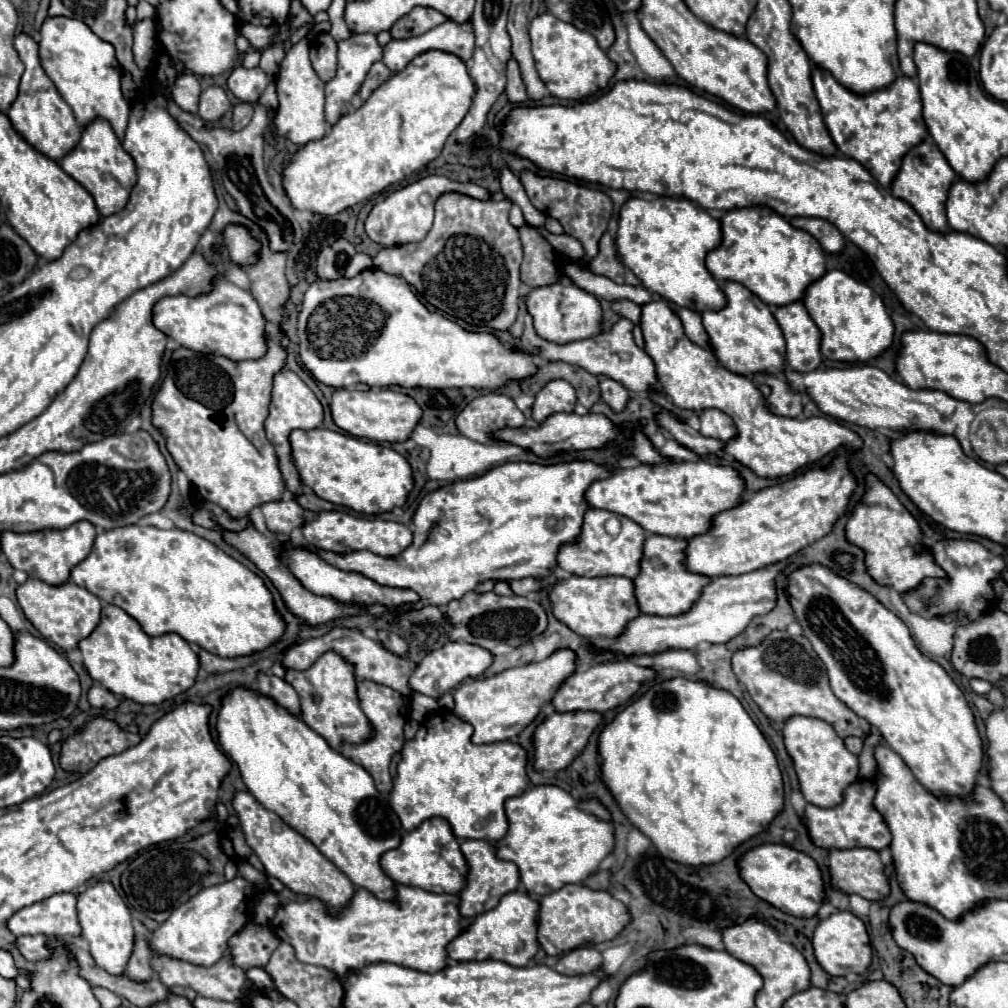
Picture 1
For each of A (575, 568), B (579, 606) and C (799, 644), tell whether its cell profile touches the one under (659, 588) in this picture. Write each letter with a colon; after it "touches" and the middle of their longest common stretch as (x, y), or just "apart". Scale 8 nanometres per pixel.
A: touches (641, 557)
B: touches (634, 596)
C: apart

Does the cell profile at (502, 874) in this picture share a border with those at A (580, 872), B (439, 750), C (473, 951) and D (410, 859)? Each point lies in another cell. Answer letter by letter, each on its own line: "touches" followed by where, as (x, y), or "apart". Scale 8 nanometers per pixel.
A: touches (508, 860)
B: touches (476, 839)
C: touches (494, 906)
D: touches (466, 863)

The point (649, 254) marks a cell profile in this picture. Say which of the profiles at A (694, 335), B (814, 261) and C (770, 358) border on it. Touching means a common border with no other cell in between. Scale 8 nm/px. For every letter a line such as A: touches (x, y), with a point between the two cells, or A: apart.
A: touches (686, 308)
B: touches (710, 250)
C: touches (719, 307)

